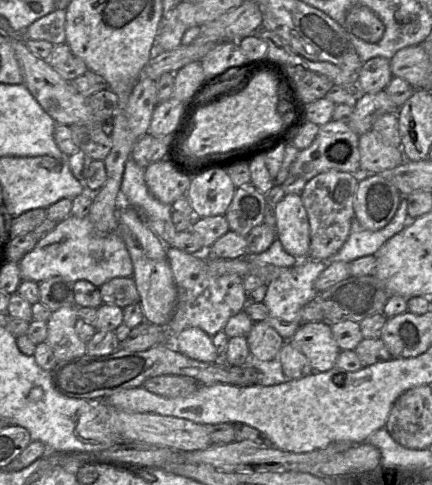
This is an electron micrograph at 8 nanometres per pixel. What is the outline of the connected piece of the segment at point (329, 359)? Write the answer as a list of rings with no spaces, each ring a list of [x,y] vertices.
[[[326,321],[302,323],[289,343],[308,359],[313,372],[326,372],[335,367],[341,352],[331,324]]]

